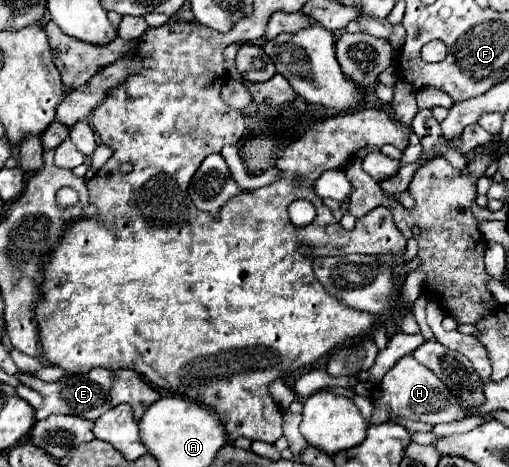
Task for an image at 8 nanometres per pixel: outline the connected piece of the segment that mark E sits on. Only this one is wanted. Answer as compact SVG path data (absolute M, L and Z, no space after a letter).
M94 368L86 374L70 374L70 376L62 376L60 380L56 382L42 382L38 380L36 376L30 376L30 374L22 374L22 372L16 372L16 378L30 386L32 390L40 392L44 402L42 406L38 408L36 412L36 418L42 420L50 414L72 414L72 416L82 416L86 420L96 420L100 418L106 410L126 402L132 406L134 410L134 420L138 422L144 414L144 410L154 404L160 394L140 378L140 374L136 374L134 370L108 370L108 368Z

